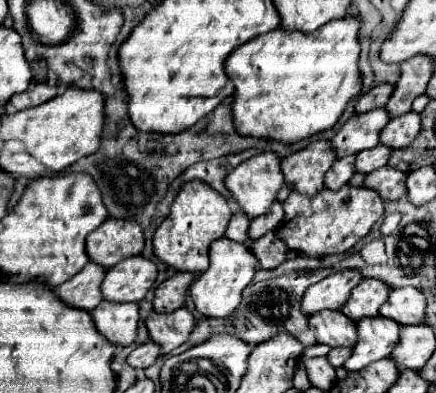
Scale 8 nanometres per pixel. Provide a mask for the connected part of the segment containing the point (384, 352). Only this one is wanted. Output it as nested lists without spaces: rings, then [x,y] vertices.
[[[374,317],[374,319],[360,319],[356,323],[358,341],[352,347],[350,359],[344,361],[346,371],[360,371],[372,361],[390,357],[390,351],[398,343],[398,323],[390,323],[390,319]]]

